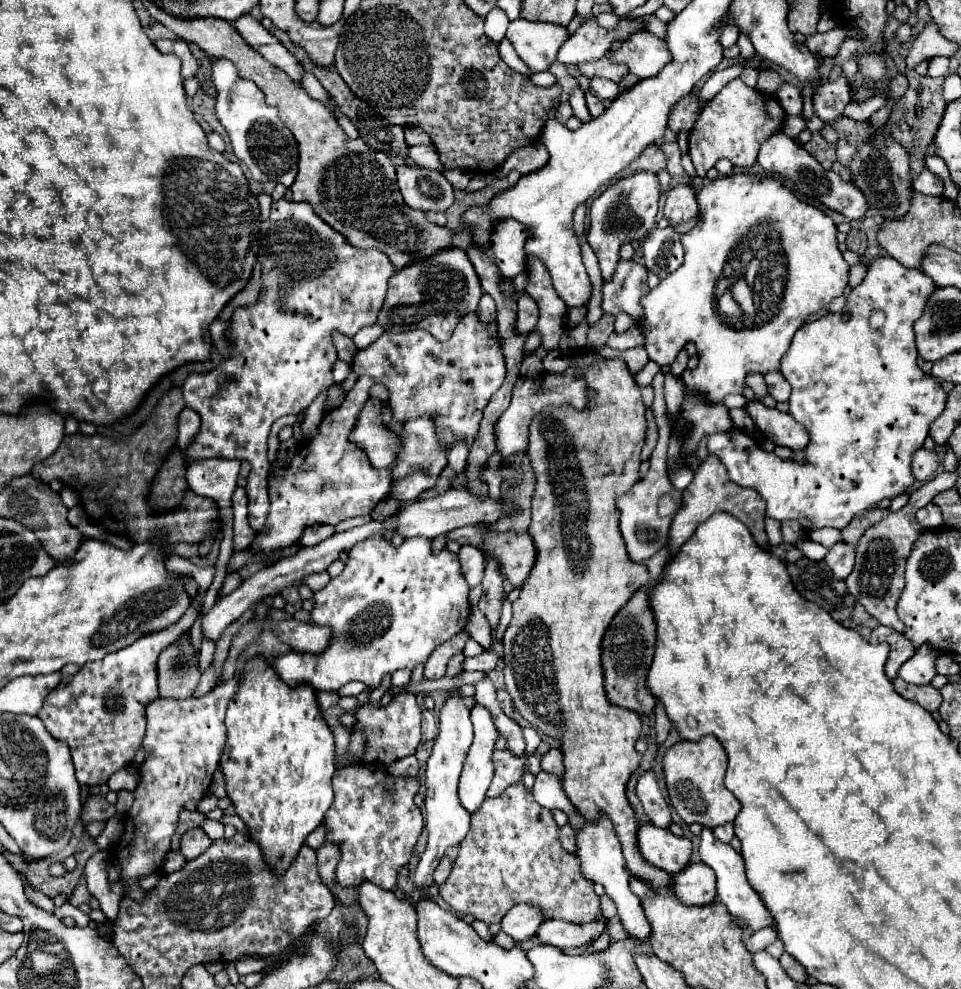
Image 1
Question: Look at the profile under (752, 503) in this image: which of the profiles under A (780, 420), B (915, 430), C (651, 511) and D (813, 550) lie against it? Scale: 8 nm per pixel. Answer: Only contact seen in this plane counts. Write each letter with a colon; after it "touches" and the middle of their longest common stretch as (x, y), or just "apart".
A: apart
B: touches (737, 483)
C: touches (669, 529)
D: apart

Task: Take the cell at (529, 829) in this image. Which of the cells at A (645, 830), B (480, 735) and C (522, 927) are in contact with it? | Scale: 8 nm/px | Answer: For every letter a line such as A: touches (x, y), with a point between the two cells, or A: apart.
A: apart
B: touches (479, 806)
C: touches (527, 905)

